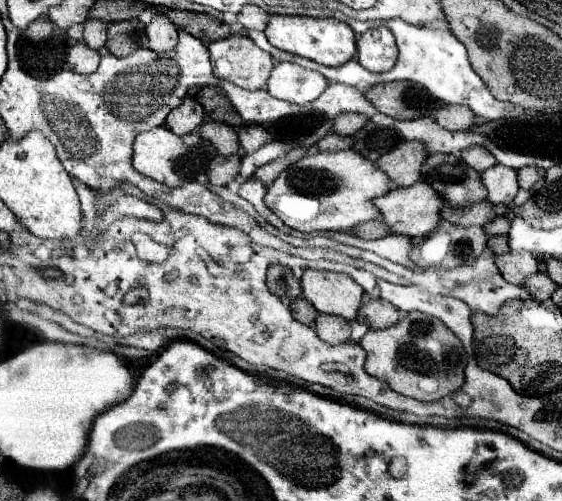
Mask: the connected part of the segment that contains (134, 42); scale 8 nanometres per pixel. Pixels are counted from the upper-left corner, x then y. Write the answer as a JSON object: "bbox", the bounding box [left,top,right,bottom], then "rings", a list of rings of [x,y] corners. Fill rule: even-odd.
{"bbox":[106,19,146,57],"rings":[[[138,19],[130,21],[116,21],[110,23],[108,27],[108,41],[106,49],[114,53],[116,57],[126,57],[138,47],[146,43],[146,33],[144,33],[144,23]]]}

